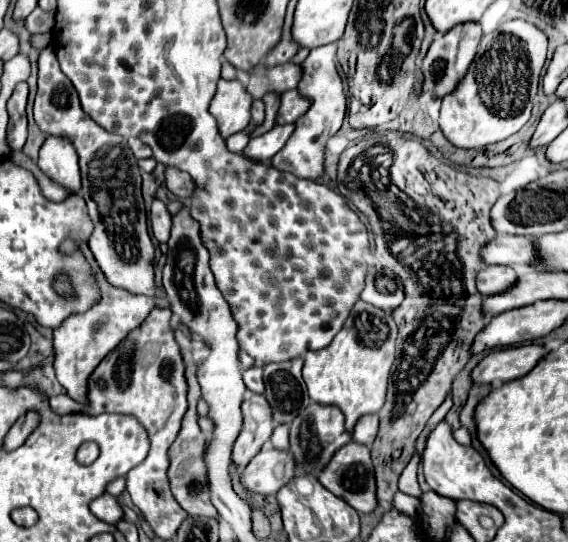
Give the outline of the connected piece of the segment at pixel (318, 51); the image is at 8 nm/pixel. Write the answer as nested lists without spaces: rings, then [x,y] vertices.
[[[328,43],[310,51],[302,67],[302,79],[298,83],[298,93],[308,99],[310,109],[296,121],[296,129],[288,143],[272,157],[272,165],[280,171],[296,173],[306,179],[320,179],[324,175],[324,151],[326,141],[340,131],[346,113],[348,113],[348,97],[344,93],[344,81],[336,69],[336,43]]]

